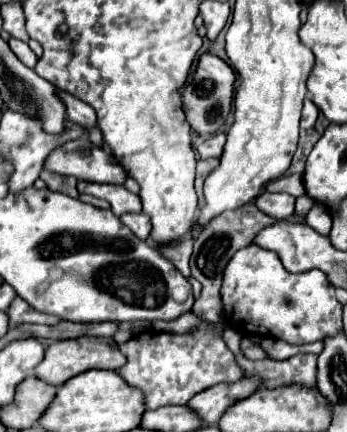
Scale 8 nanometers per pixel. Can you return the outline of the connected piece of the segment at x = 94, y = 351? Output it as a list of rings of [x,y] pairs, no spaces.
[[[74,338],[74,340],[58,340],[48,346],[44,360],[36,366],[36,376],[48,384],[62,386],[66,380],[90,370],[90,368],[104,368],[116,370],[124,366],[124,354],[118,350],[114,338]]]

